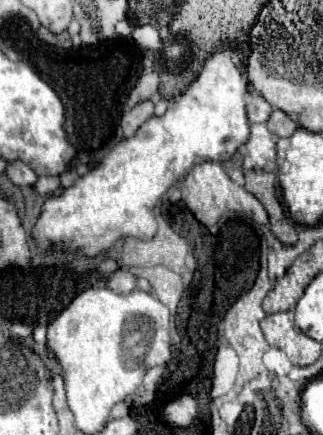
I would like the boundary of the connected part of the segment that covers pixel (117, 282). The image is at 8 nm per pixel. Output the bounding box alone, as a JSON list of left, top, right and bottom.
[108,270,136,294]

